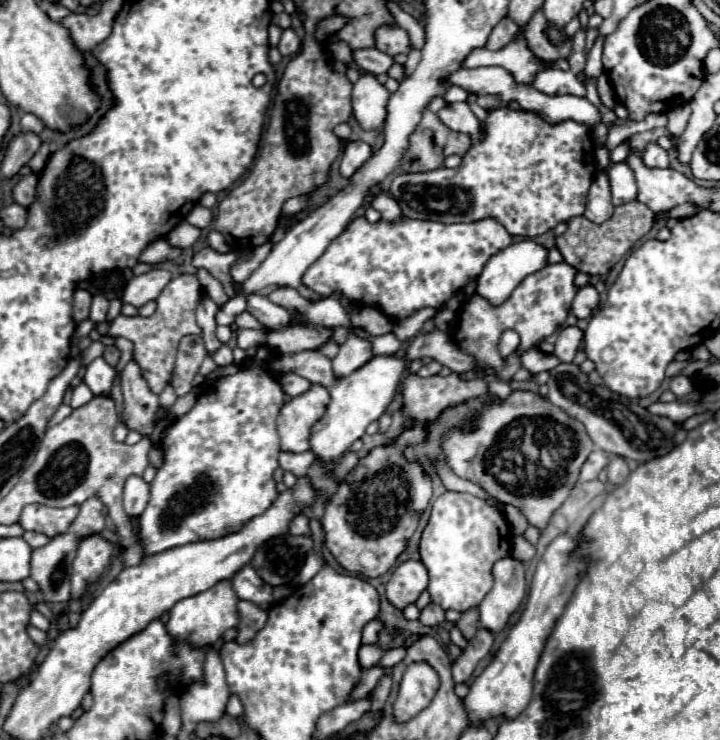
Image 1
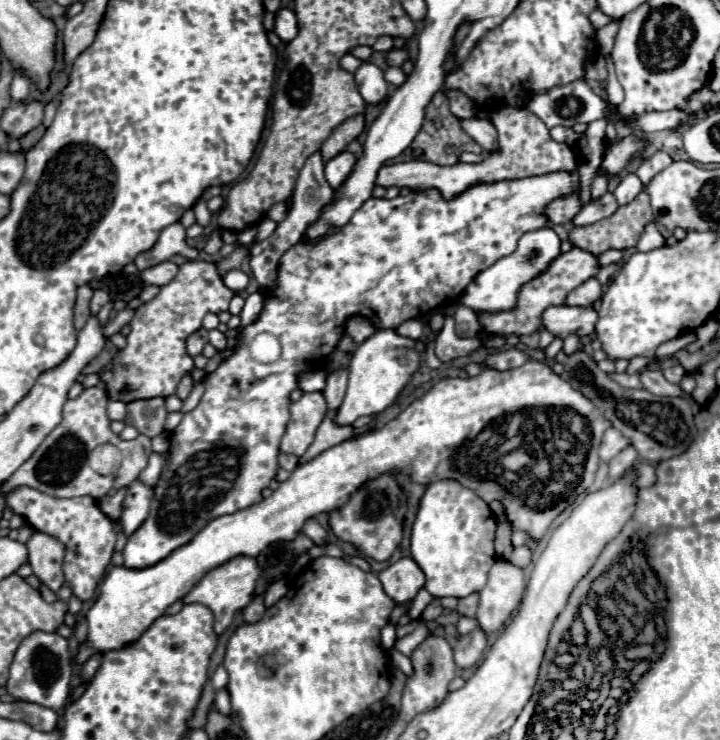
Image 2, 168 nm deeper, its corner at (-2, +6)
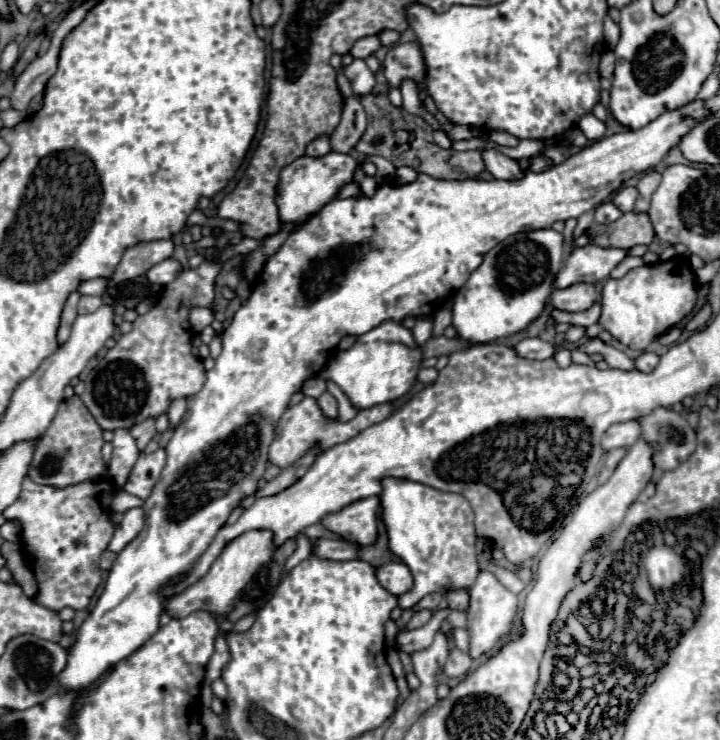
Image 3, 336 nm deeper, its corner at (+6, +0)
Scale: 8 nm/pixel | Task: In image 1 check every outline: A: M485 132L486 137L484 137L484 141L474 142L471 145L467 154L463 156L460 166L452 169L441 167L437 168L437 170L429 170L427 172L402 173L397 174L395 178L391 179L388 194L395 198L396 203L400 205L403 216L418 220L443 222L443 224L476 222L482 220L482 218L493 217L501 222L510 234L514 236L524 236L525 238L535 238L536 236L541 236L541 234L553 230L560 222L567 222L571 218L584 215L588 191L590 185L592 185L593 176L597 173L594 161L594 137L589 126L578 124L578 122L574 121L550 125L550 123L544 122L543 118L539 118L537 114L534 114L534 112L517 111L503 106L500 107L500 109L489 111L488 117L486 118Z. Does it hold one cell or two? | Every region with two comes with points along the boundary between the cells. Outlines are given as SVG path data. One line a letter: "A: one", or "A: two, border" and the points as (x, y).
A: one

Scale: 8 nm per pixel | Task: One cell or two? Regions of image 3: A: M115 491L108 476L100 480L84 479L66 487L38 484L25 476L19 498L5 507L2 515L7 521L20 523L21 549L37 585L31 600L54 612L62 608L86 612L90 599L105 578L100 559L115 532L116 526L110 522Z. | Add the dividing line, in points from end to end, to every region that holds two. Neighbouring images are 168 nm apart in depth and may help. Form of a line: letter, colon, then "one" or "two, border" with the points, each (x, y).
A: one

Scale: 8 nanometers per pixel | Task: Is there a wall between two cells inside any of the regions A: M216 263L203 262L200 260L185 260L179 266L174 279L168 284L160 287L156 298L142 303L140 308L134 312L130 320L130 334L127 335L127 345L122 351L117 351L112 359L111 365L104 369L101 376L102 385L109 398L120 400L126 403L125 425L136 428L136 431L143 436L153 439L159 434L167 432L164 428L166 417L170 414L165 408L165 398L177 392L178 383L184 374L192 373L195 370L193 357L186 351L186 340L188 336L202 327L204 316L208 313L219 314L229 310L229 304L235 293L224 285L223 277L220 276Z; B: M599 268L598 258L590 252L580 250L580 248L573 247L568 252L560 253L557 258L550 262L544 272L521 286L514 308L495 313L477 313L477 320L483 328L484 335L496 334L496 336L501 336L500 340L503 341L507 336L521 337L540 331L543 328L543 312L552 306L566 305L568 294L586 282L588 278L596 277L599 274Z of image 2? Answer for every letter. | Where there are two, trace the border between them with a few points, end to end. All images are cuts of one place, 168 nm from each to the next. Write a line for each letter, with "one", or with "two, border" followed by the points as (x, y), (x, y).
A: two, border (164, 399), (161, 396), (154, 396), (132, 399), (126, 403)
B: one

